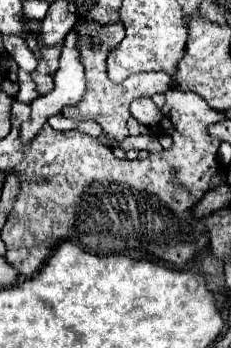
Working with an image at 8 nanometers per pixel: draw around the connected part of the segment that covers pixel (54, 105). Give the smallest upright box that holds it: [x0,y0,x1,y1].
[20,23,86,143]

